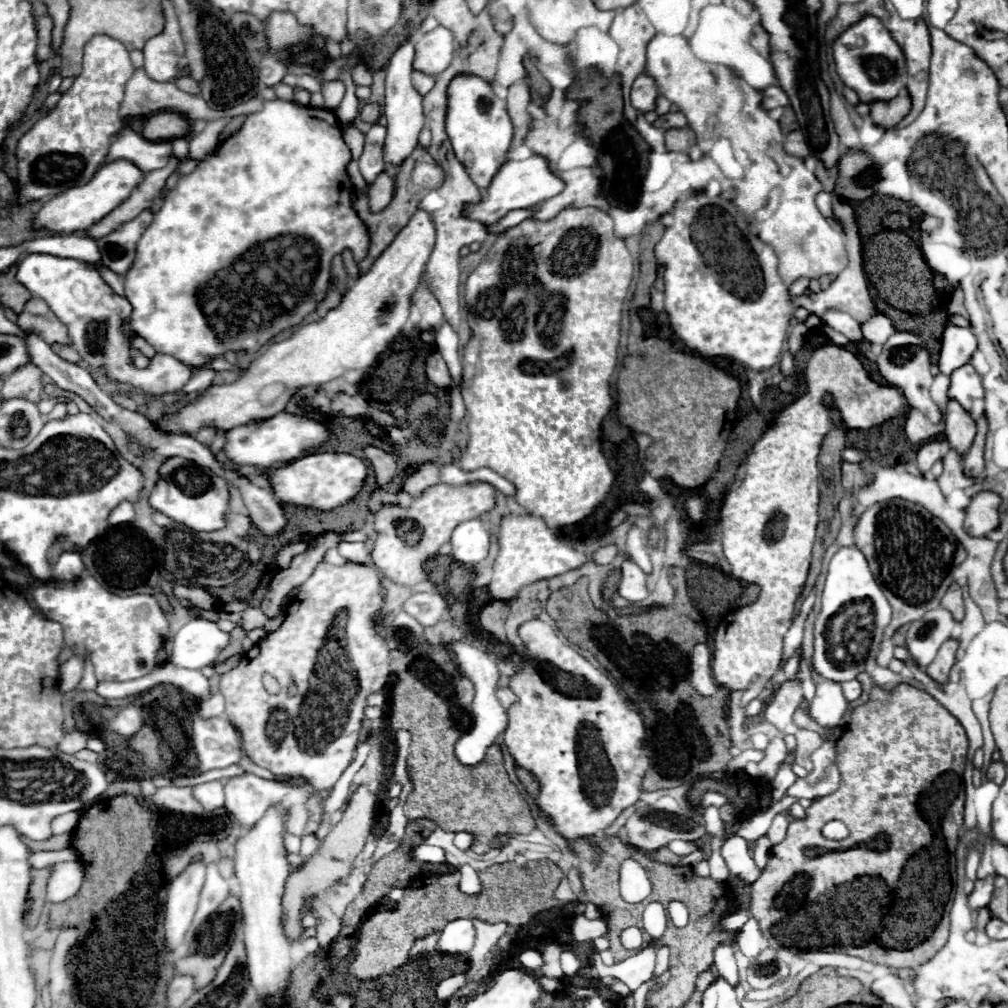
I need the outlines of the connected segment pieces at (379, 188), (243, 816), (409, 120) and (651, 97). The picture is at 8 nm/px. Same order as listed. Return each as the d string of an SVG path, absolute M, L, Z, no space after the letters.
M382 173L376 177L376 181L368 189L368 201L370 201L370 211L378 213L382 211L390 201L392 201L392 191L394 191L394 181L390 175Z
M258 775L232 777L226 783L226 809L244 827L252 827L258 819L278 803L286 793L286 785L278 781L268 781Z
M406 41L396 49L392 55L388 67L386 67L386 103L384 103L384 117L386 117L386 145L384 145L384 163L386 171L396 171L406 157L416 149L418 145L418 133L424 127L424 115L422 115L422 95L414 91L410 73L412 73L412 59L414 59L414 45Z
M638 75L636 81L632 83L632 91L630 91L630 101L632 105L646 113L646 111L654 111L656 105L656 97L658 97L658 87L654 87L654 79L650 79L648 75Z

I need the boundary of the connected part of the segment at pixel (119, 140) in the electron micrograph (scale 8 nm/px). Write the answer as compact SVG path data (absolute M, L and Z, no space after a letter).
M124 125L110 141L110 149L106 155L106 161L118 161L126 159L134 163L140 171L154 171L158 167L164 167L172 157L172 145L170 143L150 143L146 137L142 137L138 131L134 131L130 125Z

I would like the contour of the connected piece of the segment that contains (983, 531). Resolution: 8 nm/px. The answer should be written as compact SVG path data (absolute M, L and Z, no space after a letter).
M980 491L974 495L964 517L964 531L972 537L986 537L998 527L998 507L1000 495L990 491Z

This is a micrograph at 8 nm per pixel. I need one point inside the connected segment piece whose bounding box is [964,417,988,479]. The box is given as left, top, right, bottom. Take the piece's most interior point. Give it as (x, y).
(973, 460)

